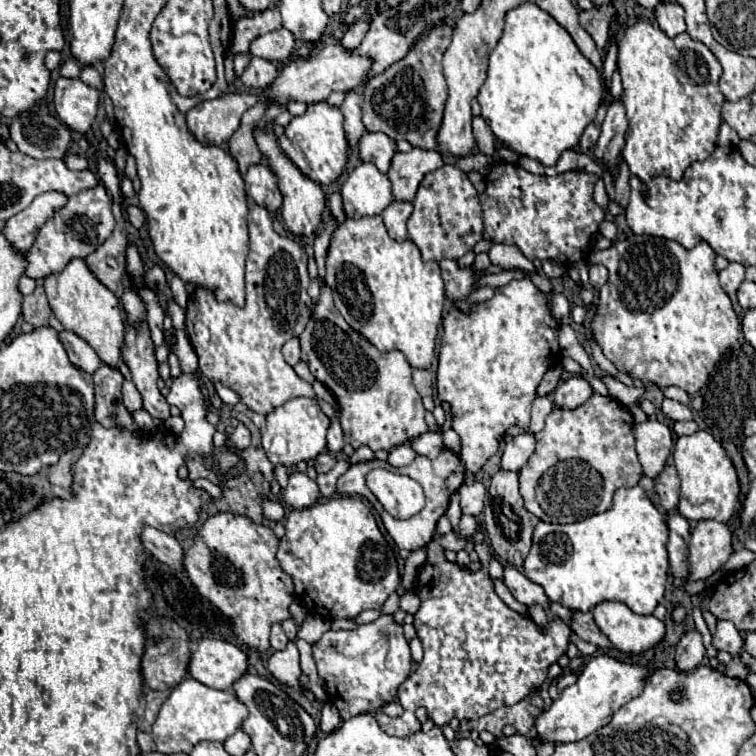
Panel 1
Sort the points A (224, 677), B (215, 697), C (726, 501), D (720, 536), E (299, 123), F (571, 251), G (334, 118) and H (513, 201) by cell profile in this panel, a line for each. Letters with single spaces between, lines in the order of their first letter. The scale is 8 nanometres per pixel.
A
B
C
D
E G
F H

